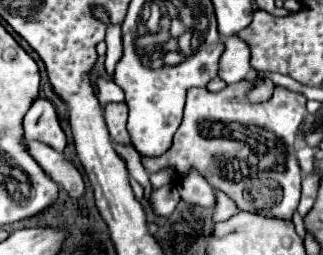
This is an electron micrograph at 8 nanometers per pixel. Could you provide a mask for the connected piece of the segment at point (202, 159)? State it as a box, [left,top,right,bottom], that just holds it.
[143,81,307,221]

